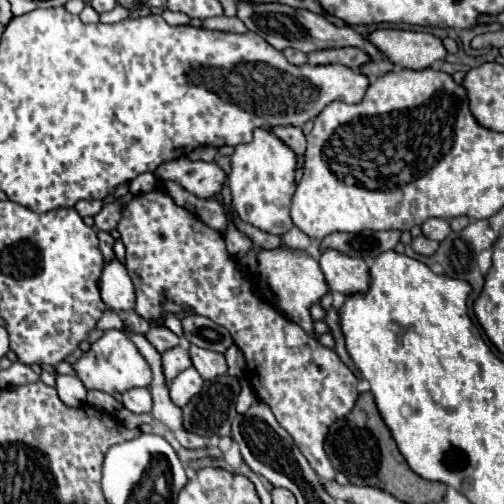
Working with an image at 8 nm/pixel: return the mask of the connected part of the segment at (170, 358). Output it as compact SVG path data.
M179 344L175 348L169 348L167 352L163 352L163 372L167 376L167 384L185 368L191 366L191 354L189 348Z

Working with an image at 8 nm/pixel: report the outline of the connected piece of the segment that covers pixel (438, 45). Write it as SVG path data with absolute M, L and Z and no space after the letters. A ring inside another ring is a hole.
M375 30L369 40L387 56L389 62L411 70L425 70L447 56L443 42L429 32Z

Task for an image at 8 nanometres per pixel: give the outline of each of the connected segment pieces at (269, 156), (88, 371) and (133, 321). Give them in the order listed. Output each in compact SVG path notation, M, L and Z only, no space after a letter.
M255 128L253 140L249 144L237 144L231 156L231 172L227 176L231 186L231 208L243 222L249 222L267 234L283 236L293 228L289 206L295 192L295 170L295 152L273 132Z
M107 330L103 338L91 344L91 350L85 352L85 356L73 364L79 380L85 384L85 388L103 390L103 392L125 392L139 386L151 384L151 368L147 360L139 354L137 346L131 344L129 336L123 330Z
M129 312L127 316L125 316L125 324L133 330L133 332L137 332L137 334L147 334L149 332L149 322L145 320L145 318L141 318L137 312Z

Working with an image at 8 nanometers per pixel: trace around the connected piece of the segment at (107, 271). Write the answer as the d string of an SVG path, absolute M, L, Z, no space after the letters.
M115 258L103 268L103 302L113 310L133 310L135 308L135 288L125 270L125 266Z

